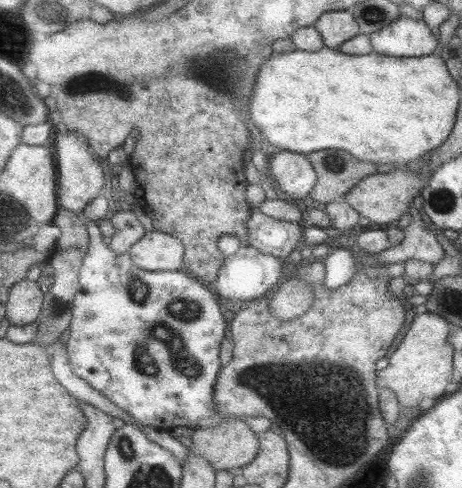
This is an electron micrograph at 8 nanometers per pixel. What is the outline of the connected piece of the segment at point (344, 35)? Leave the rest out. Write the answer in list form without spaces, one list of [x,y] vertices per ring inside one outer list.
[[[350,10],[325,12],[313,23],[318,29],[325,47],[338,49],[346,40],[360,33],[358,21]]]

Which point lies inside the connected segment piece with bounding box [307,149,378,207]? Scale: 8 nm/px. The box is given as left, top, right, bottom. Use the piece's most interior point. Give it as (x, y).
(338, 172)

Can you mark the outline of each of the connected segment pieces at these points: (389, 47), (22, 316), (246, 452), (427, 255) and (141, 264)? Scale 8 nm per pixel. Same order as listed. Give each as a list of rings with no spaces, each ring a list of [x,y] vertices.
[[[405,14],[398,16],[398,20],[394,20],[384,28],[370,33],[369,37],[373,51],[385,56],[422,57],[433,55],[440,49],[436,35],[423,19],[413,19]]]
[[[27,278],[17,282],[11,289],[6,301],[6,318],[10,324],[18,326],[37,320],[42,312],[45,292],[37,281]]]
[[[240,417],[216,428],[195,429],[189,450],[206,458],[214,470],[231,470],[250,464],[260,449],[254,430]]]
[[[413,204],[409,213],[412,215],[412,221],[404,228],[406,238],[400,244],[388,247],[372,257],[384,261],[384,264],[408,262],[411,259],[430,262],[433,265],[442,263],[445,258],[444,248],[436,239],[436,229],[424,224],[419,210]]]
[[[157,231],[146,234],[128,252],[138,268],[147,271],[180,271],[183,269],[185,246],[171,234]]]

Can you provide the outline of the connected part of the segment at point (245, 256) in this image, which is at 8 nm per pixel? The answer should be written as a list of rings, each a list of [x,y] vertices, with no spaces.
[[[241,246],[238,252],[225,257],[220,266],[218,278],[214,281],[216,294],[230,300],[254,300],[263,297],[266,293],[278,287],[282,276],[284,261],[272,254],[266,254],[253,246]]]

